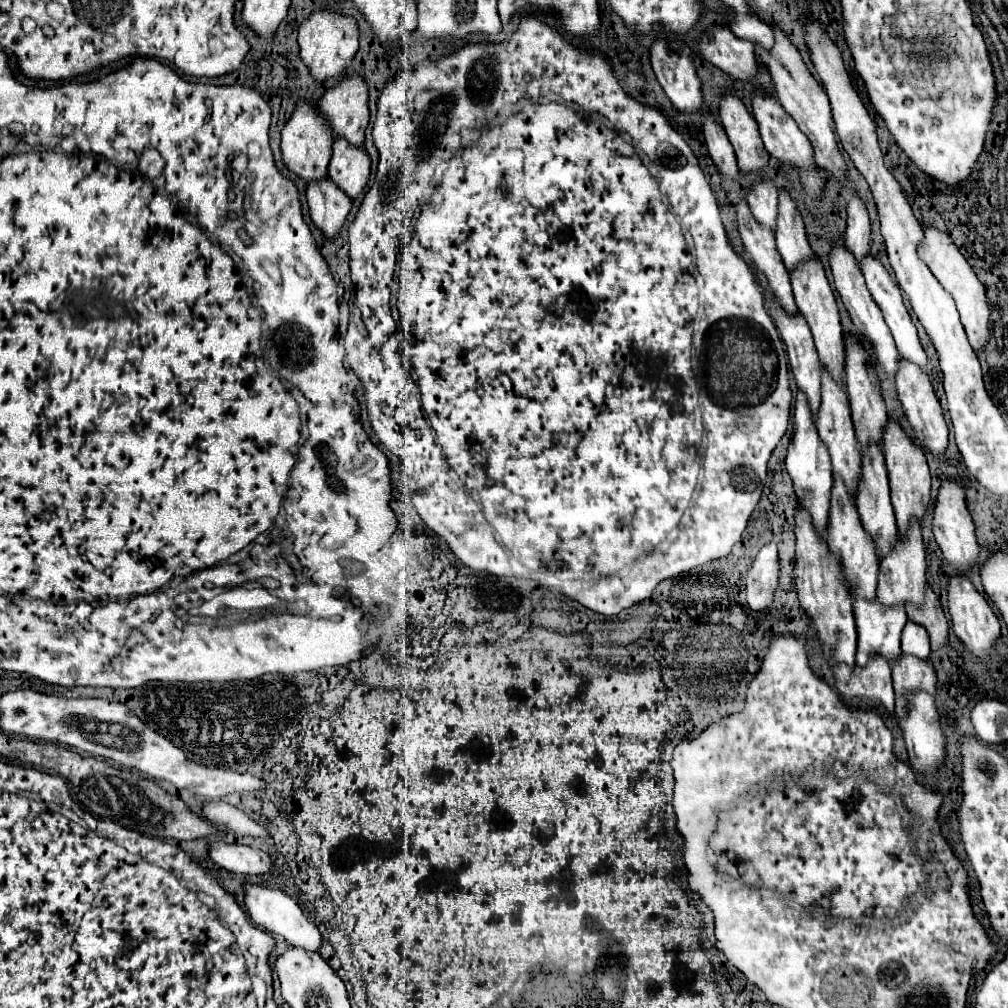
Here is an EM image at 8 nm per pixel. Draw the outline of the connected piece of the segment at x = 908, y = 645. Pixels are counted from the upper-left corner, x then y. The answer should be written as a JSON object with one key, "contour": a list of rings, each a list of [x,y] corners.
{"contour":[[[907,620],[907,626],[903,628],[903,636],[901,636],[901,650],[903,654],[913,654],[917,658],[927,660],[929,658],[929,634],[923,626]]]}

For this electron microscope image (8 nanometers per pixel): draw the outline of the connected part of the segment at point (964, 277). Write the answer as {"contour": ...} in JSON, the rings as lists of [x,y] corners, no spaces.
{"contour":[[[923,226],[923,240],[919,244],[919,258],[929,266],[929,270],[933,272],[933,276],[939,280],[939,284],[953,296],[957,310],[961,314],[961,322],[965,326],[965,332],[969,336],[969,342],[973,346],[973,350],[983,350],[985,344],[991,338],[989,332],[989,302],[985,296],[985,286],[979,282],[977,274],[973,272],[973,268],[969,266],[969,262],[965,260],[965,256],[959,252],[959,248],[953,244],[953,240],[945,234],[939,232],[933,226]]]}

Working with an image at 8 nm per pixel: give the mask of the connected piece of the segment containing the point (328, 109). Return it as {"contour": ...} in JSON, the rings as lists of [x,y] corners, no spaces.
{"contour":[[[345,74],[333,88],[329,88],[325,92],[325,96],[319,100],[319,110],[323,112],[323,116],[327,120],[331,120],[331,128],[333,128],[335,136],[345,136],[347,140],[351,140],[357,146],[363,144],[365,128],[369,124],[367,98],[369,98],[369,90],[367,90],[365,78],[359,74],[351,74],[351,76]]]}

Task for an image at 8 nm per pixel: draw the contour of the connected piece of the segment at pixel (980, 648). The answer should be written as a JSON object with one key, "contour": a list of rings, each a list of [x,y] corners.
{"contour":[[[953,572],[951,580],[949,580],[949,586],[947,586],[947,604],[949,604],[949,614],[951,614],[955,634],[963,640],[963,644],[975,656],[985,656],[987,650],[993,648],[995,640],[999,638],[999,618],[991,610],[985,596],[975,590],[975,586],[969,582],[967,576]]]}

